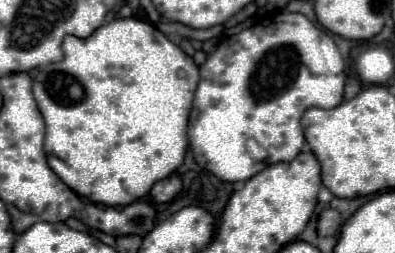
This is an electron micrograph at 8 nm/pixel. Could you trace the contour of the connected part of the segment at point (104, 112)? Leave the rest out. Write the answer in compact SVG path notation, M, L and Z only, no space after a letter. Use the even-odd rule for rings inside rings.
M139 18L111 20L109 24L97 28L97 32L93 32L85 40L75 38L75 36L67 36L63 40L63 54L65 56L63 56L61 62L53 62L53 64L47 64L45 68L41 68L41 72L35 76L35 82L33 82L33 96L35 96L37 106L39 106L39 110L45 118L45 154L47 154L49 166L73 192L77 192L79 196L85 196L93 202L99 202L99 204L127 206L127 204L147 196L151 186L157 180L167 178L171 172L175 172L183 164L185 150L188 146L187 127L191 102L193 102L193 92L195 92L197 80L199 80L197 64L181 48L171 44L159 30L155 30L153 24L149 24L145 20L139 20Z

